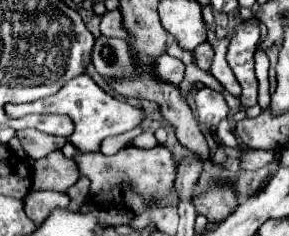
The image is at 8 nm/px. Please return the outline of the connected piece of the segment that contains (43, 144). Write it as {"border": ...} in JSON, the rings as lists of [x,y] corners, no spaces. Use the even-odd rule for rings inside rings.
{"border":[[[37,129],[19,130],[16,133],[27,155],[31,159],[41,159],[45,155],[49,155],[51,151],[57,151],[61,149],[65,143],[67,143],[67,137],[55,137],[55,135],[47,135],[47,133],[41,133]]]}

